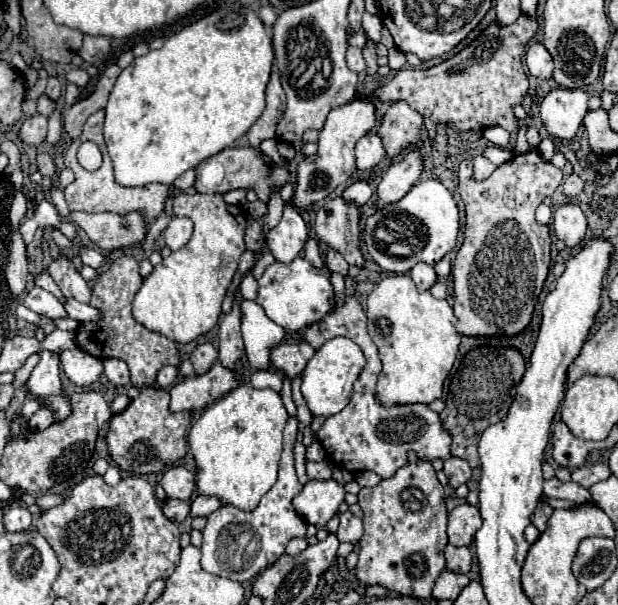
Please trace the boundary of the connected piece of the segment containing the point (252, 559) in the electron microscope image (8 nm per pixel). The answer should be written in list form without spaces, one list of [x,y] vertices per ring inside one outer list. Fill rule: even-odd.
[[[291,418],[283,432],[283,454],[281,454],[277,482],[275,486],[261,498],[259,506],[251,512],[239,510],[235,506],[221,506],[207,518],[207,526],[203,530],[203,558],[201,566],[209,574],[225,576],[235,582],[253,580],[261,570],[271,566],[283,552],[291,538],[305,536],[305,522],[291,506],[291,500],[303,488],[295,476],[293,442],[297,434],[297,418]]]

